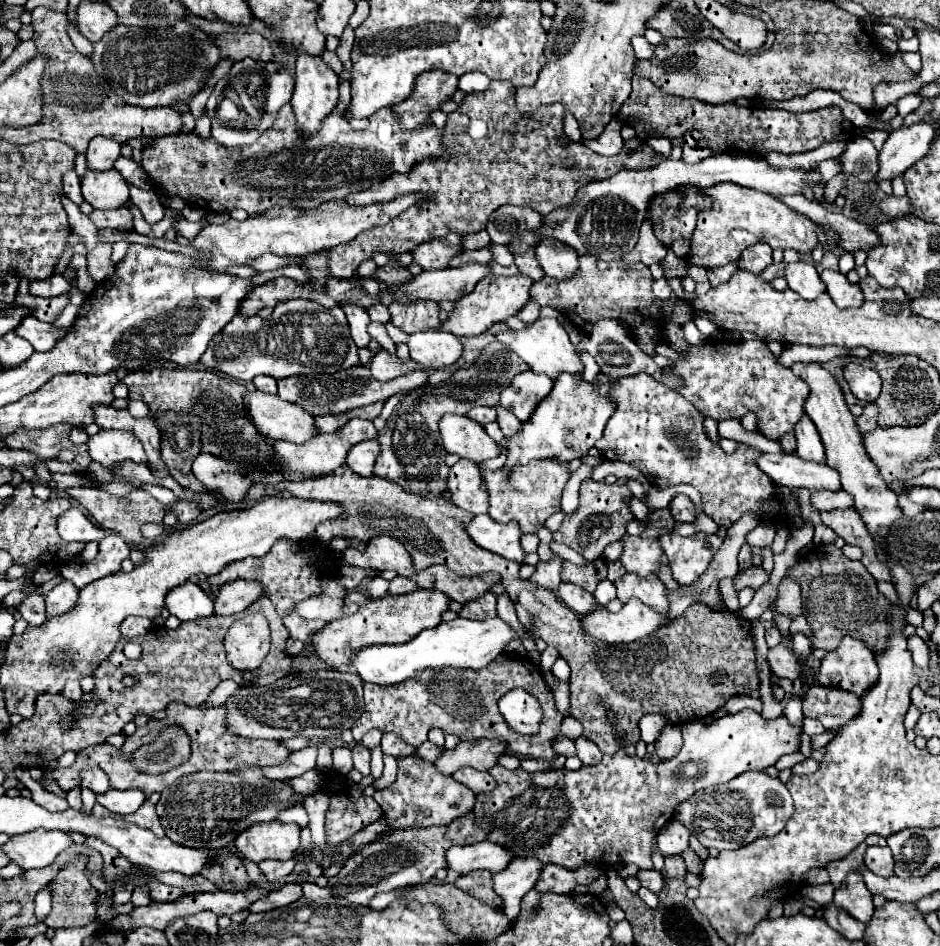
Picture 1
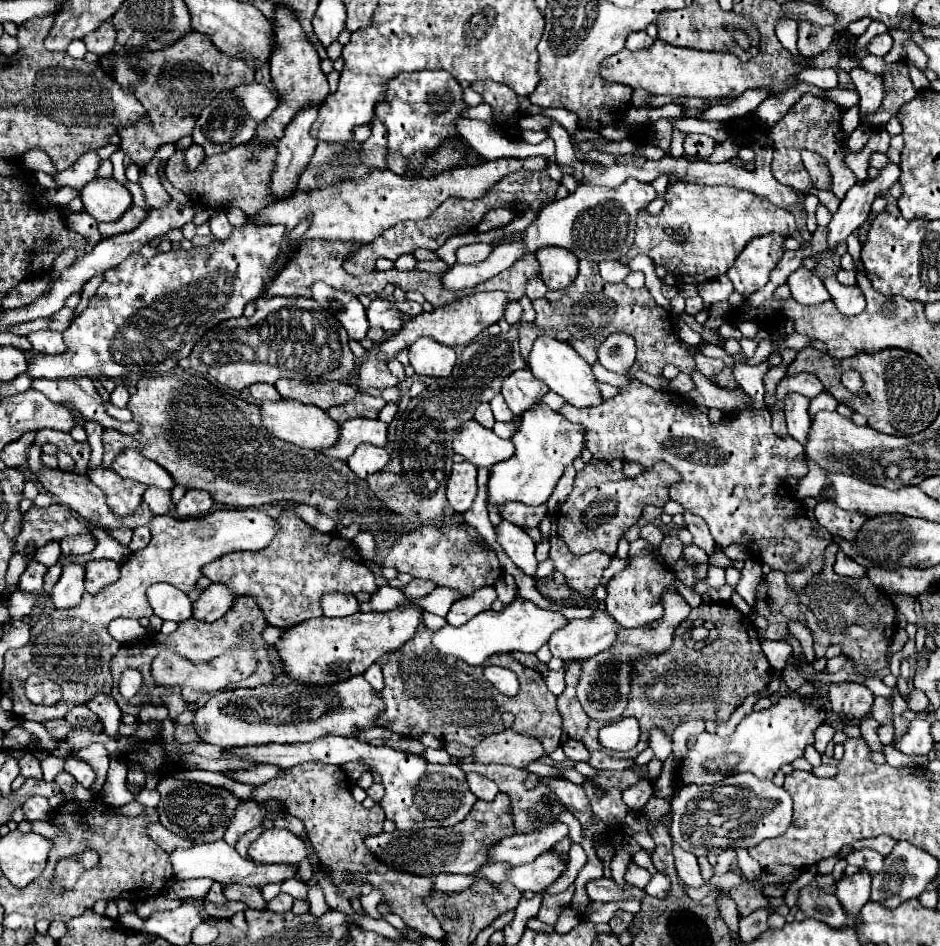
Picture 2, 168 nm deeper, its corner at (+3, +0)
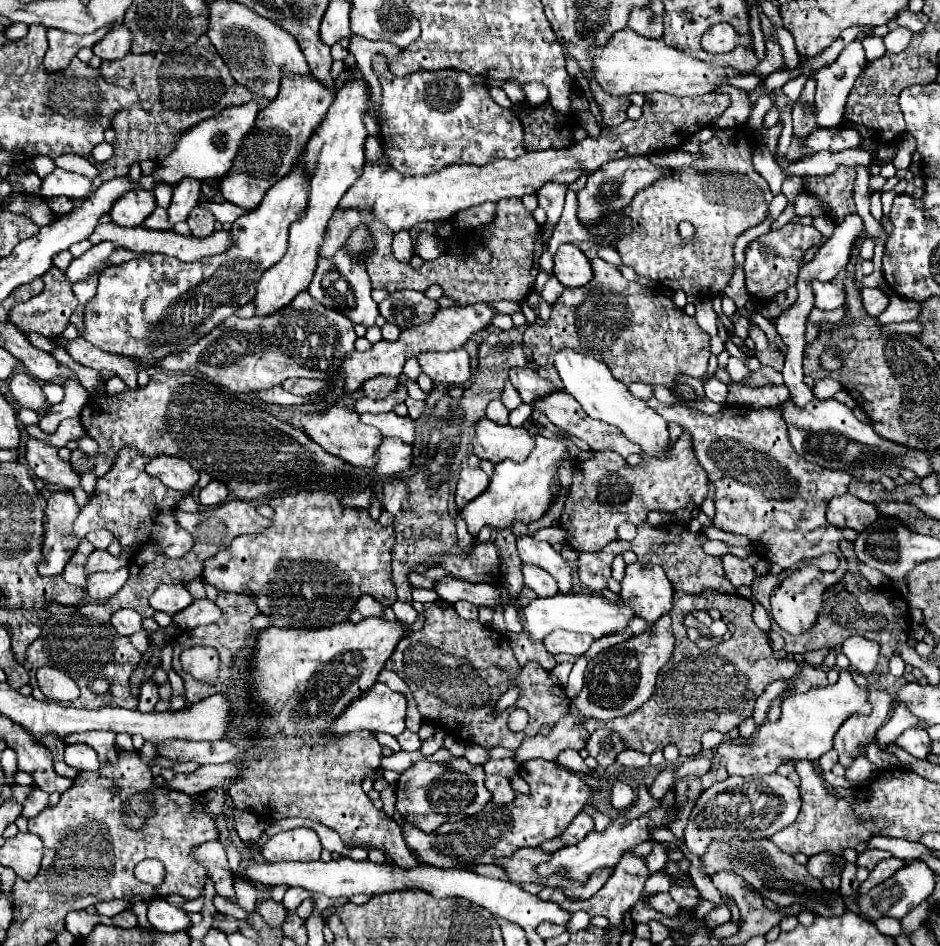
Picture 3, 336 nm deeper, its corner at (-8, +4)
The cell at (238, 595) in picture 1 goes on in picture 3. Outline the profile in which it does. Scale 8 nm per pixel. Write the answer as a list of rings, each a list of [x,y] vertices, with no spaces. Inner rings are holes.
[[[195,600],[191,606],[187,606],[185,610],[181,610],[179,614],[173,616],[173,622],[177,626],[181,626],[183,630],[191,630],[203,624],[213,624],[217,622],[221,616],[221,610],[215,602],[211,600]]]

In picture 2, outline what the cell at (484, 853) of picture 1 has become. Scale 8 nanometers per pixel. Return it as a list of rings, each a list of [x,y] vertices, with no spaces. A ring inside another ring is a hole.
[[[552,822],[546,828],[530,834],[514,834],[504,838],[496,846],[488,848],[490,864],[508,862],[512,866],[532,862],[540,854],[552,850],[562,838],[568,838],[568,826],[562,822]]]

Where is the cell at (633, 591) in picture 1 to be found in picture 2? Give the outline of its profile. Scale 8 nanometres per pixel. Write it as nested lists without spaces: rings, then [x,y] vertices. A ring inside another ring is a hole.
[[[648,554],[648,556],[640,556],[640,558],[630,558],[628,566],[622,572],[618,572],[606,586],[606,590],[608,590],[606,612],[612,614],[612,618],[622,628],[638,628],[638,626],[644,626],[644,624],[648,624],[652,620],[658,620],[664,614],[660,598],[662,598],[664,586],[669,584],[678,587],[679,594],[683,596],[691,608],[696,608],[702,603],[701,595],[692,588],[686,587],[680,582],[674,582],[672,572],[664,564],[660,564],[656,560],[656,556]]]

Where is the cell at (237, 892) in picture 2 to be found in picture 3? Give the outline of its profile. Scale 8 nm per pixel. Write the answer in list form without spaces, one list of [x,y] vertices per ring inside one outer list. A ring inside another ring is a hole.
[[[273,898],[269,900],[259,900],[257,902],[257,912],[263,916],[263,920],[273,926],[273,928],[279,928],[285,920],[285,906],[281,902],[275,902]]]

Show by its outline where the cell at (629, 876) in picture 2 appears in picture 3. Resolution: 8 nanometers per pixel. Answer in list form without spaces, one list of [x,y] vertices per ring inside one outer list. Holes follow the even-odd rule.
[[[655,846],[653,848],[653,852],[649,854],[649,856],[645,856],[645,866],[647,866],[647,870],[649,870],[649,874],[655,874],[655,872],[659,872],[659,870],[663,870],[663,866],[667,864],[667,850],[663,850],[663,846]]]

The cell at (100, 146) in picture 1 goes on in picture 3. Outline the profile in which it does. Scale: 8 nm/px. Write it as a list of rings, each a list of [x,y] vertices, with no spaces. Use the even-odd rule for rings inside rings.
[[[55,168],[47,178],[43,178],[43,184],[41,184],[43,198],[51,198],[51,196],[87,198],[87,194],[91,192],[93,192],[91,178],[63,170],[63,168]]]

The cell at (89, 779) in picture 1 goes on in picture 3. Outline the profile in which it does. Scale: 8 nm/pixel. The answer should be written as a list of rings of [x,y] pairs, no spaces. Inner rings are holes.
[[[69,744],[69,746],[65,746],[65,762],[69,766],[77,768],[79,772],[99,770],[99,758],[97,758],[95,750],[91,750],[91,746],[87,746],[87,744]]]

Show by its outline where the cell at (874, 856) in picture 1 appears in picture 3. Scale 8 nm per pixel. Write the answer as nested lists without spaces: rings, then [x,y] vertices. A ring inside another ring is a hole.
[[[865,850],[859,854],[857,858],[857,864],[867,868],[867,870],[873,870],[873,866],[879,862],[879,860],[885,860],[885,858],[891,858],[893,854],[891,852],[885,852],[885,850]]]

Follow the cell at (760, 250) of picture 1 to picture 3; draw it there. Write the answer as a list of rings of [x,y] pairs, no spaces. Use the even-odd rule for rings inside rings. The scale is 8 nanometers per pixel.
[[[785,224],[781,230],[769,232],[753,240],[745,250],[745,284],[747,292],[757,300],[771,300],[779,290],[787,290],[795,284],[799,274],[799,262],[807,248],[821,240],[821,232],[813,226]]]

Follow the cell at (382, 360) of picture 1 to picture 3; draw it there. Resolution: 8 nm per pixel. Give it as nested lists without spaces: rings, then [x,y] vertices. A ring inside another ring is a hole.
[[[379,376],[379,378],[369,378],[367,382],[363,382],[363,392],[369,398],[385,398],[389,392],[395,390],[395,386],[399,386],[397,378]]]

